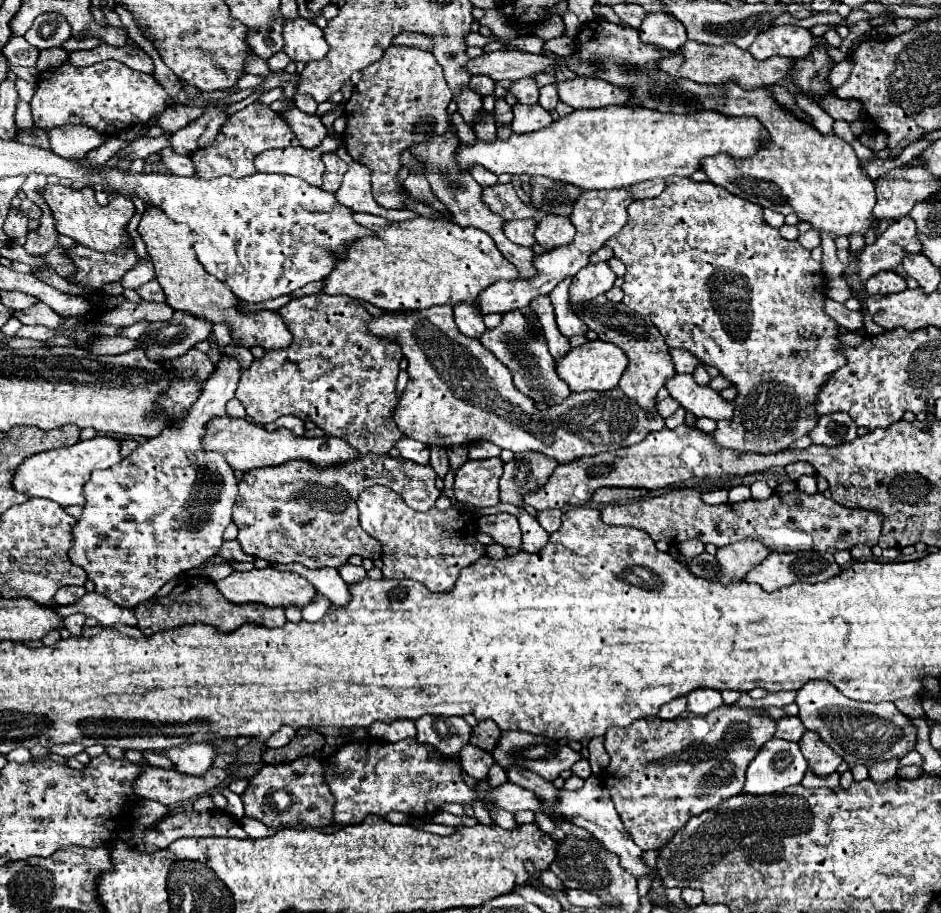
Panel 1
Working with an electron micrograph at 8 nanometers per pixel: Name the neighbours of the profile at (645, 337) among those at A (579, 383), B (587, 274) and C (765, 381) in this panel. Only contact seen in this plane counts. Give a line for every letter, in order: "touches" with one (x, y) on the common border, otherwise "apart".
A: touches (620, 350)
B: touches (588, 301)
C: touches (647, 321)

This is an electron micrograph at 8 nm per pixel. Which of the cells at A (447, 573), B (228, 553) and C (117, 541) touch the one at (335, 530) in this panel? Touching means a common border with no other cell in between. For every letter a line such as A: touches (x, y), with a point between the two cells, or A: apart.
A: touches (400, 498)
B: touches (243, 549)
C: touches (235, 500)

